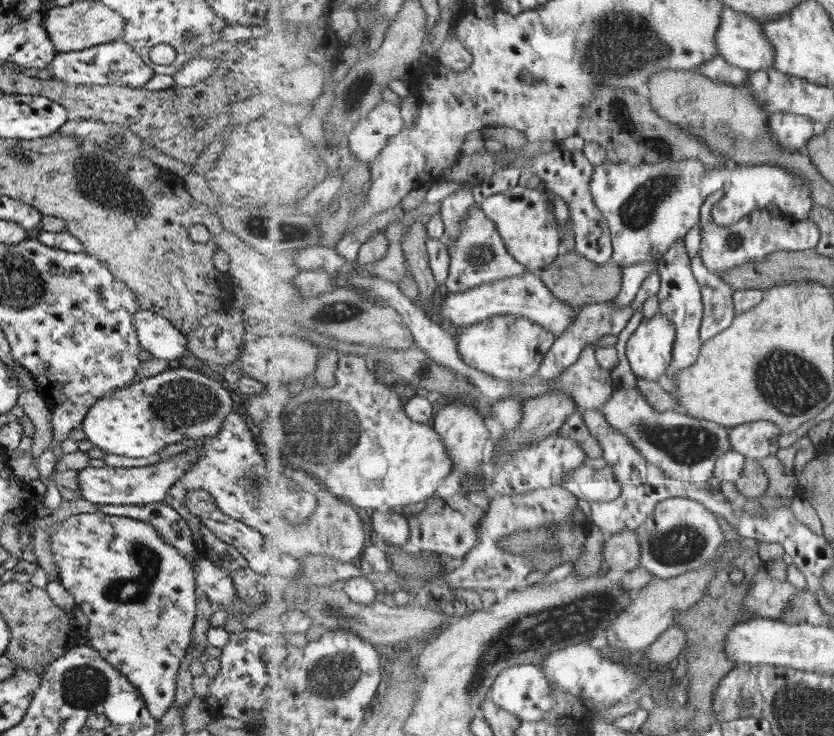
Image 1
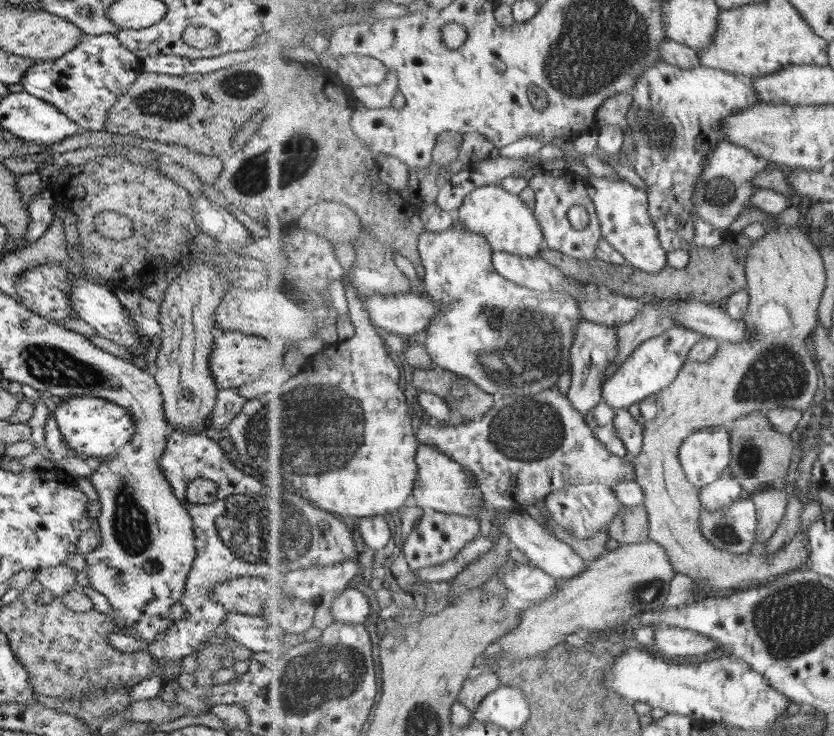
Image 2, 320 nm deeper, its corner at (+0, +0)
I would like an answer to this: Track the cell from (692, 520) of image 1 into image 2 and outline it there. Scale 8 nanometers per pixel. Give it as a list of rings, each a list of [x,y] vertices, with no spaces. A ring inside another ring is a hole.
[[[751,495],[719,510],[702,509],[701,532],[705,540],[733,554],[749,553],[755,547],[757,525],[757,509]]]

